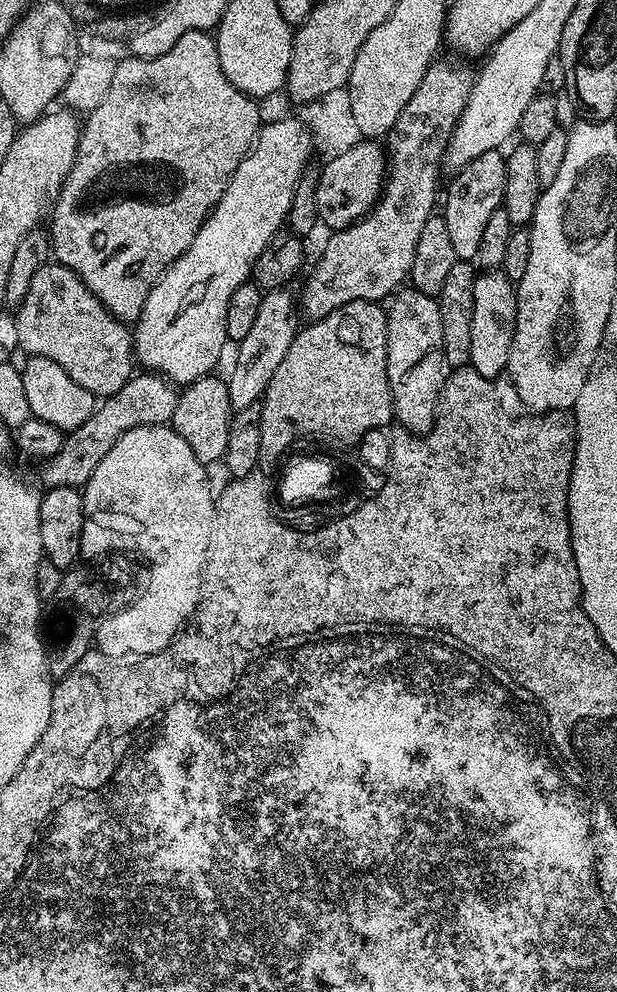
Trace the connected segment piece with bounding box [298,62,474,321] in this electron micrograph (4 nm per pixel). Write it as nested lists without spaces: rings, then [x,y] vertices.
[[[440,63],[429,66],[414,98],[406,102],[406,110],[398,114],[398,122],[387,137],[390,167],[374,210],[349,228],[329,235],[332,237],[316,269],[309,274],[300,296],[298,292],[299,311],[303,315],[305,312],[309,321],[326,318],[326,314],[338,310],[338,306],[346,306],[355,300],[383,301],[383,296],[391,297],[411,273],[422,226],[426,226],[434,214],[435,208],[432,207],[438,204],[436,183],[440,180],[440,172],[436,167],[441,167],[444,149],[448,147],[452,129],[466,106],[474,79],[473,69]]]

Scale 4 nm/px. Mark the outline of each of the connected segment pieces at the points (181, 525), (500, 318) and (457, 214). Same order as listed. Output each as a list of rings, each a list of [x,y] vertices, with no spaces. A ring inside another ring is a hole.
[[[151,424],[122,434],[122,438],[110,446],[106,458],[98,462],[94,474],[90,474],[88,483],[82,489],[84,525],[81,557],[92,556],[92,552],[104,552],[104,548],[140,548],[140,552],[152,560],[153,568],[151,587],[132,608],[132,612],[124,612],[124,616],[116,616],[116,620],[108,620],[100,625],[94,644],[103,656],[139,658],[160,652],[191,621],[196,603],[200,601],[204,564],[208,561],[208,547],[216,517],[214,488],[212,492],[208,485],[208,472],[209,469],[196,457],[194,450],[186,446],[186,438],[178,435],[171,426]]]
[[[484,270],[474,282],[474,322],[470,326],[470,366],[483,376],[499,377],[507,369],[516,325],[517,285],[503,270]]]
[[[493,150],[486,154],[478,154],[465,168],[459,169],[448,188],[448,197],[443,197],[442,215],[446,222],[450,239],[454,246],[457,260],[475,261],[478,245],[490,214],[498,210],[504,203],[504,187],[506,186],[505,153]]]

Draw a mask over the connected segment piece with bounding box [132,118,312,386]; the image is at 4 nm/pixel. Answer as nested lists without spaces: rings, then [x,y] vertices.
[[[291,118],[273,120],[265,123],[263,127],[261,127],[260,135],[257,136],[255,144],[252,145],[251,152],[244,157],[244,161],[240,163],[238,170],[234,170],[234,174],[230,178],[230,182],[226,186],[222,198],[216,203],[216,207],[213,208],[208,217],[204,219],[204,225],[198,230],[198,234],[194,234],[194,242],[190,242],[190,246],[185,252],[183,252],[183,254],[181,254],[181,256],[160,275],[159,282],[150,290],[150,294],[140,310],[139,318],[134,321],[134,331],[132,332],[134,356],[141,369],[155,372],[176,386],[190,385],[198,378],[202,378],[203,376],[217,371],[216,363],[219,362],[220,355],[224,352],[224,344],[227,345],[229,343],[229,338],[226,334],[226,310],[230,306],[230,297],[234,294],[234,290],[238,290],[238,286],[249,283],[250,277],[252,276],[252,267],[256,265],[256,260],[262,254],[262,250],[266,250],[266,246],[269,242],[271,242],[281,229],[285,227],[288,219],[288,211],[290,210],[290,202],[294,198],[294,190],[298,186],[300,176],[310,164],[308,155],[312,152],[312,140],[308,137],[307,130],[309,131],[309,129],[306,127],[303,119],[290,119]]]

